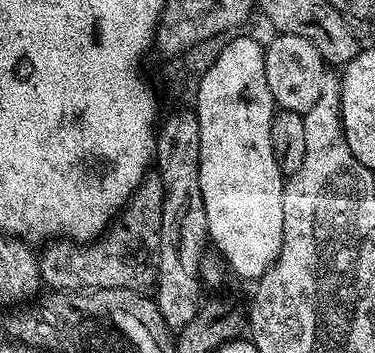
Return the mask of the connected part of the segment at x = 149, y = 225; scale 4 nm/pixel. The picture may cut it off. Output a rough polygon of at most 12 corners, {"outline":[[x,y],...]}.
{"outline":[[148,172],[89,243],[49,241],[43,285],[67,292],[155,285],[164,188]]}

